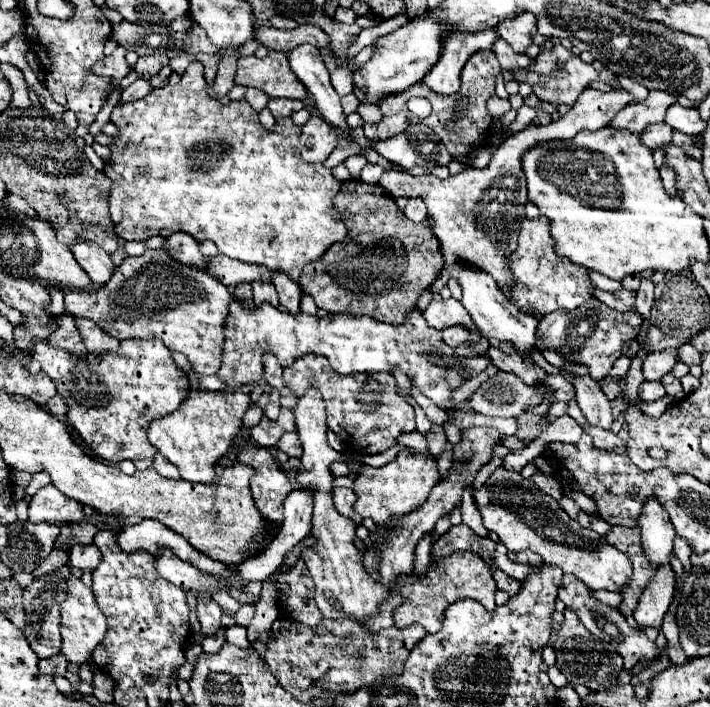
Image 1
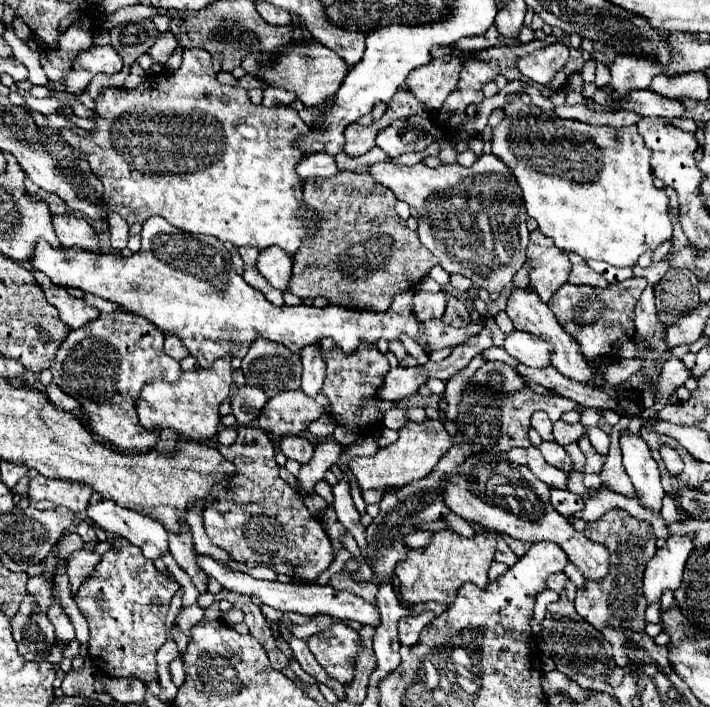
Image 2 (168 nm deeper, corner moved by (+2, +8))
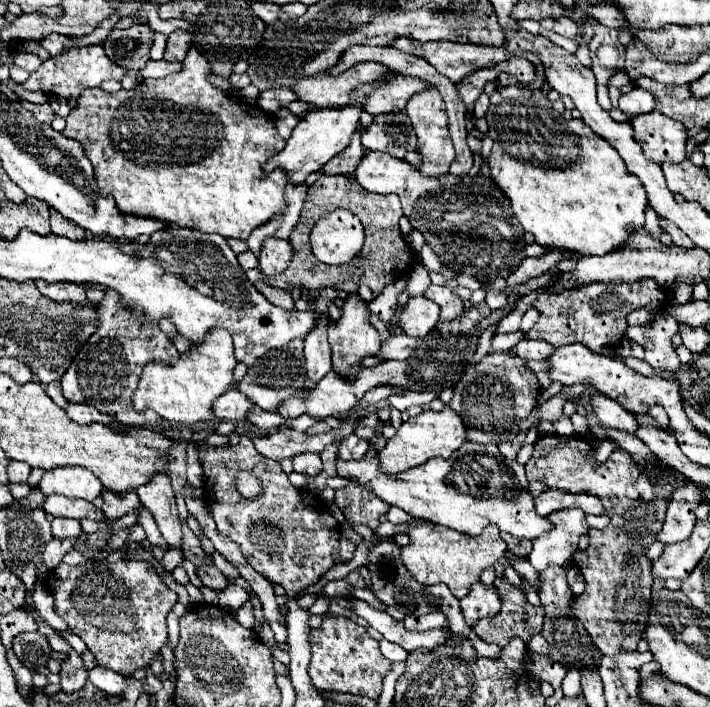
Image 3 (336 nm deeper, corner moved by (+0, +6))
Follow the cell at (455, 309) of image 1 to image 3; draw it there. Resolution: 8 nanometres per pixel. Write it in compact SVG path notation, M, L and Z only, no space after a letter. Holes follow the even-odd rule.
M425 296L409 298L409 302L397 314L397 326L407 336L415 336L415 338L427 336L437 322L439 322L439 306L427 300Z

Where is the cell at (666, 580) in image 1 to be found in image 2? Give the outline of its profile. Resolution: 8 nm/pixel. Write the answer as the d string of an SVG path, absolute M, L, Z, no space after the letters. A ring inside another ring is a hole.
M671 536L645 566L643 594L647 604L657 602L665 590L677 590L683 568L693 550L691 536Z

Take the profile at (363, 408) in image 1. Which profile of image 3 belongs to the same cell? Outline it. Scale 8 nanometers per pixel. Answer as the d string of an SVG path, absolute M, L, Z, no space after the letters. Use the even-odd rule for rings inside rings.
M349 294L341 310L343 310L341 318L329 326L329 344L333 350L333 370L351 380L359 372L359 360L363 356L373 356L379 350L381 338L379 332L369 322L371 312L367 308L367 302L359 294Z

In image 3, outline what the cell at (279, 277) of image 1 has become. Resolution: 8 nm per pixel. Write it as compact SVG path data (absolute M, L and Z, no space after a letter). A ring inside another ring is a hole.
M267 236L259 254L259 268L267 276L281 274L291 262L291 244L287 240Z

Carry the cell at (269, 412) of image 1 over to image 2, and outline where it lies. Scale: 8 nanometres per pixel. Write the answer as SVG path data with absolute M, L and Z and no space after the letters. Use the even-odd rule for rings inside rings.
M241 386L239 392L231 398L231 412L239 424L251 424L259 416L265 402L267 394L261 388Z

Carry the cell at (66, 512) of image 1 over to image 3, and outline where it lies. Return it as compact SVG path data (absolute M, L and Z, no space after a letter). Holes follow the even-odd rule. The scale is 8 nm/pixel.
M61 466L55 470L47 470L39 482L39 488L45 496L63 494L67 498L83 498L93 502L97 496L101 496L103 484L87 468Z

